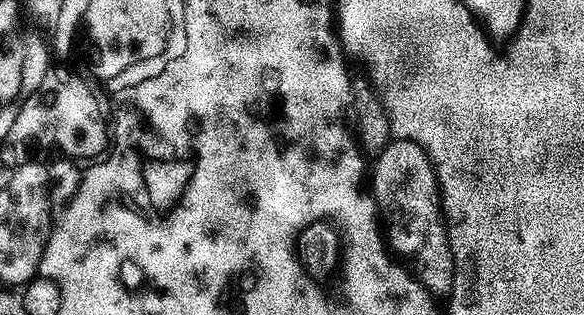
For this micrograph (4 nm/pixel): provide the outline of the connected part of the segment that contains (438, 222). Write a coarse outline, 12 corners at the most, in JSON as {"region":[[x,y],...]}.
{"region":[[415,143],[372,162],[388,248],[448,298],[455,263],[437,176]]}

